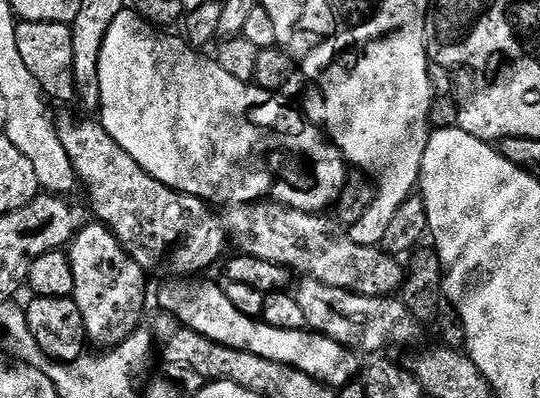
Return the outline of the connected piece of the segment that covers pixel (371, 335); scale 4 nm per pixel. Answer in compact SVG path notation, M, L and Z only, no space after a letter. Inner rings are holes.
M301 278L298 281L297 288L295 284L295 295L303 309L305 328L339 342L344 348L352 348L358 354L381 354L384 348L392 344L397 348L413 344L423 332L422 325L418 324L411 310L407 310L399 298L355 294L339 286L327 286L312 278Z

